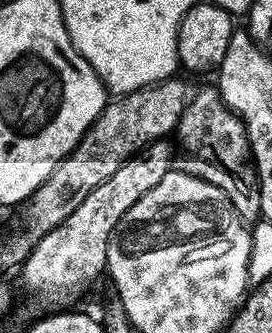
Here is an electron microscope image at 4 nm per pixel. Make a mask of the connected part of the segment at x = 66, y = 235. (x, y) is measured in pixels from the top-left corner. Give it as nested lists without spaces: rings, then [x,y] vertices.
[[[164,139],[151,141],[129,161],[122,163],[122,167],[118,167],[118,171],[114,171],[114,175],[110,175],[110,179],[106,179],[106,183],[98,183],[98,187],[94,187],[94,191],[90,191],[90,195],[86,195],[86,199],[82,199],[82,203],[78,203],[77,209],[62,224],[54,227],[54,231],[42,235],[40,240],[33,244],[32,253],[24,260],[22,266],[25,287],[30,292],[36,293],[38,300],[52,305],[48,307],[75,306],[72,304],[79,299],[80,293],[86,292],[99,279],[100,273],[102,277],[107,270],[108,244],[122,215],[126,215],[126,211],[130,211],[130,207],[134,207],[134,203],[138,203],[138,199],[142,199],[142,195],[146,195],[146,191],[150,191],[150,187],[158,187],[158,183],[162,183],[164,176],[173,172],[173,169],[174,149]]]

